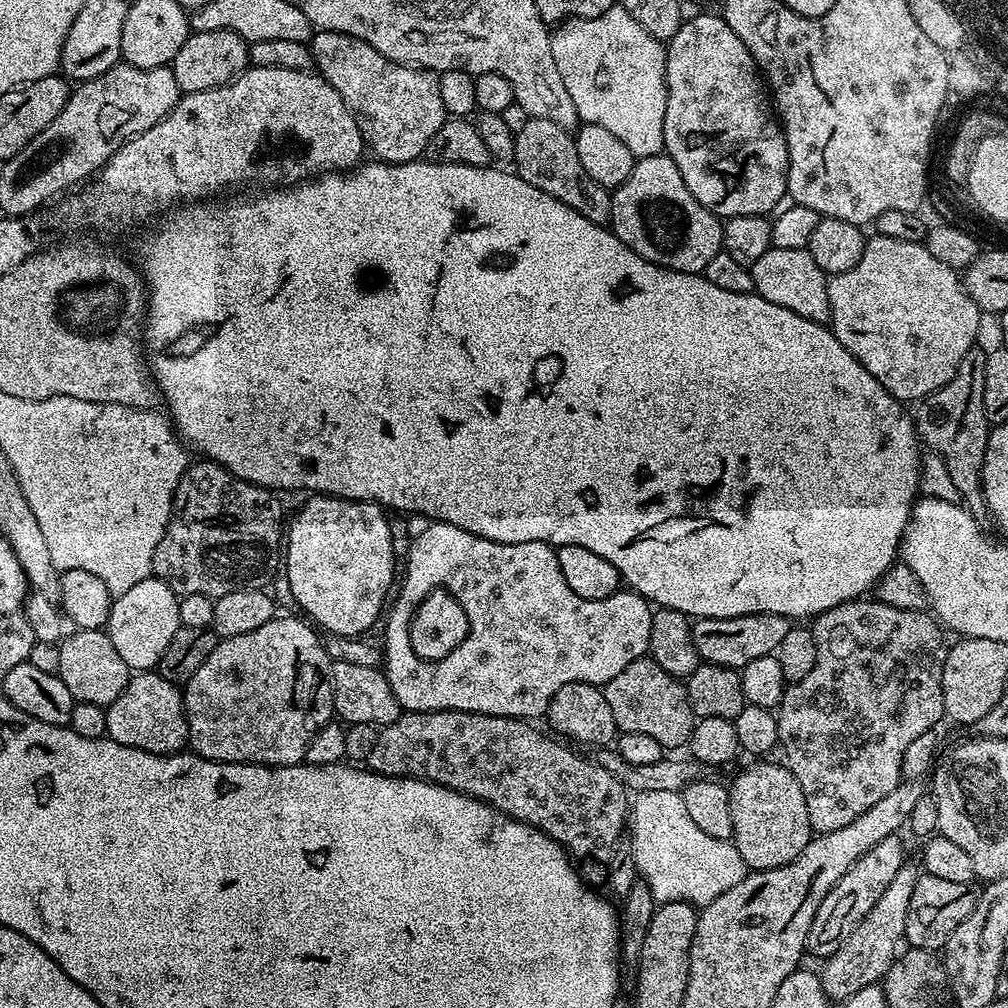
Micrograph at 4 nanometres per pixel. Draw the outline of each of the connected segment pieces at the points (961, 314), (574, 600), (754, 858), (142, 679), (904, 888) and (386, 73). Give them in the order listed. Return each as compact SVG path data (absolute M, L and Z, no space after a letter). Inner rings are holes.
M873 235L865 239L858 266L829 279L828 301L832 315L830 327L838 342L901 402L919 402L954 378L962 358L966 358L976 343L982 315L980 307L964 291L964 281L957 269L938 262L923 243L889 236Z
M439 522L429 523L428 529L422 534L411 537L412 545L408 548L408 565L403 565L402 580L404 585L400 588L400 597L396 601L391 601L386 612L384 624L384 648L382 644L382 671L386 679L390 682L390 690L394 690L394 698L398 698L401 709L404 712L440 712L442 709L454 710L455 712L477 712L487 716L509 716L515 720L535 721L535 716L543 717L548 711L548 704L562 690L562 686L570 686L570 682L586 682L603 686L610 682L610 678L615 678L617 674L622 674L630 662L645 659L650 642L650 622L652 621L653 609L649 601L645 600L637 592L631 590L621 590L615 592L610 598L601 600L587 600L578 598L570 586L566 586L566 578L562 578L562 569L558 566L556 548L551 544L542 542L518 542L517 544L503 544L494 542L490 538L482 538L478 534L470 534L466 530L458 530L458 526L453 524L442 524ZM436 589L444 589L449 592L462 606L466 618L469 622L468 636L452 653L446 654L440 660L424 660L416 656L411 648L410 628L413 614L416 608Z
M748 762L727 785L730 802L731 841L742 854L749 869L761 872L786 866L806 850L814 835L810 814L806 810L806 794L798 786L798 778L783 763Z
M155 670L137 672L129 679L122 694L118 694L118 698L107 705L106 726L107 739L159 756L185 751L188 744L188 723L181 689L166 682L166 678L162 678Z
M905 862L898 870L898 874L894 874L890 886L882 890L882 898L874 902L874 910L870 910L870 914L862 918L862 922L856 927L854 934L846 938L844 945L823 961L824 969L819 969L818 975L824 992L833 1002L848 1000L850 994L862 990L862 986L880 984L883 981L888 968L898 956L896 947L904 940L906 910L910 906L910 897L914 894L914 886L920 875L912 862Z
M334 30L313 31L310 41L315 71L346 102L356 115L360 133L371 155L386 164L419 160L430 146L430 138L444 125L446 113L439 90L439 75L378 54L374 46Z

